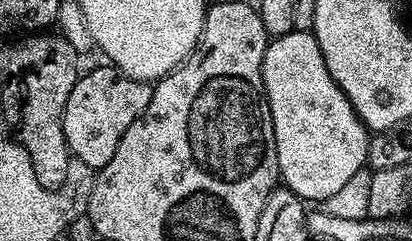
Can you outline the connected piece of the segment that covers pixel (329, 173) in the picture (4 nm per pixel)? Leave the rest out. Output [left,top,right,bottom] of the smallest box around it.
[260,29,368,201]

